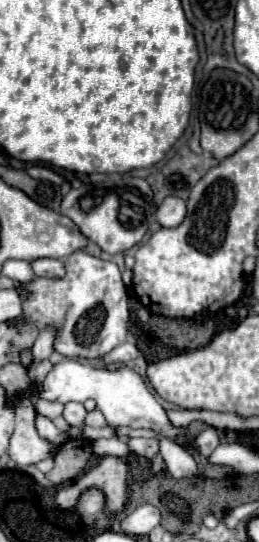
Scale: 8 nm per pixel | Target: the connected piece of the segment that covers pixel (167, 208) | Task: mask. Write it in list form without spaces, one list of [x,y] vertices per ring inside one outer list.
[[[169,196],[157,208],[155,220],[165,228],[175,228],[175,226],[179,226],[183,222],[185,214],[187,214],[187,202],[177,198],[177,196]]]

